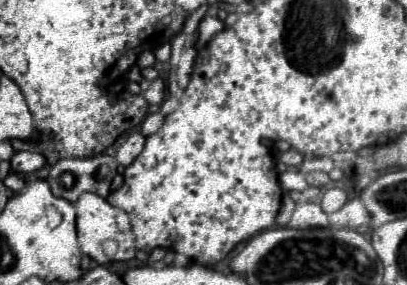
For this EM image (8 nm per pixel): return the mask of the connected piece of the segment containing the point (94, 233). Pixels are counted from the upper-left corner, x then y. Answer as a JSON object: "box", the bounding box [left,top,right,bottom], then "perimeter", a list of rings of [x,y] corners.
{"box":[75,193,135,263],"perimeter":[[[83,193],[75,203],[77,209],[77,237],[79,247],[85,255],[95,259],[97,263],[109,261],[129,261],[135,257],[135,235],[125,211],[107,203],[107,199],[99,197],[97,193]]]}

